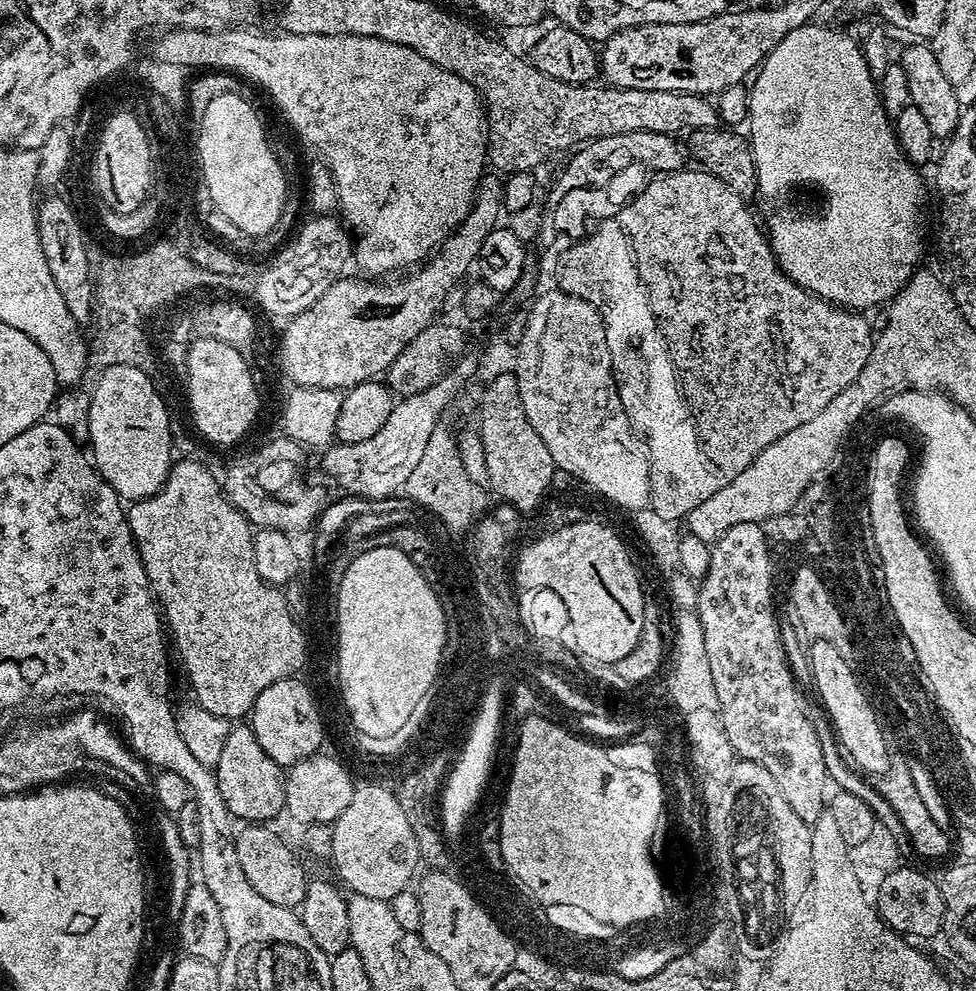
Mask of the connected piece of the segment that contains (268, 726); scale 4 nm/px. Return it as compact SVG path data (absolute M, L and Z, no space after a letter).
M300 678L279 680L274 682L274 686L266 686L266 690L258 694L252 707L250 723L258 743L262 750L266 750L266 754L270 754L270 758L274 758L274 762L281 766L297 764L320 752L316 746L320 739L320 723L310 692L309 685L303 684Z

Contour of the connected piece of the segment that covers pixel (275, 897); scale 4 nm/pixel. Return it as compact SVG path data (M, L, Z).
M252 822L237 831L238 862L242 866L242 871L246 873L250 886L254 886L254 890L258 890L262 898L274 902L274 906L299 909L308 885L304 868L300 865L299 858L292 853L291 846L274 829L268 827L272 826Z

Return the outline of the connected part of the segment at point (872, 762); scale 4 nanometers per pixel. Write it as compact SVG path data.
M811 641L807 649L807 659L811 664L811 683L816 684L816 692L824 703L823 711L831 721L832 730L838 741L839 747L849 756L852 755L855 767L861 773L879 774L888 769L890 751L888 752L888 740L884 737L884 728L856 677L857 669L846 662L838 650L826 641Z

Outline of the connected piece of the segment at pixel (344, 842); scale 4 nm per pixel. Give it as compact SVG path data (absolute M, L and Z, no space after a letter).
M377 788L360 792L342 820L332 824L334 854L331 867L336 867L339 883L349 893L366 894L366 898L391 901L411 885L411 876L419 862L418 842L414 830L396 807L396 801Z

